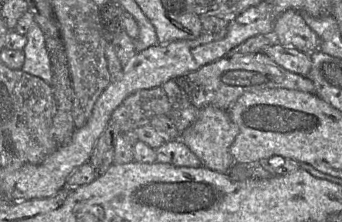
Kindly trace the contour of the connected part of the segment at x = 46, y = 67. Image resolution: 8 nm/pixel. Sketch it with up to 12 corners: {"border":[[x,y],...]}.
{"border":[[33,23],[25,35],[22,71],[52,83],[45,35]]}

